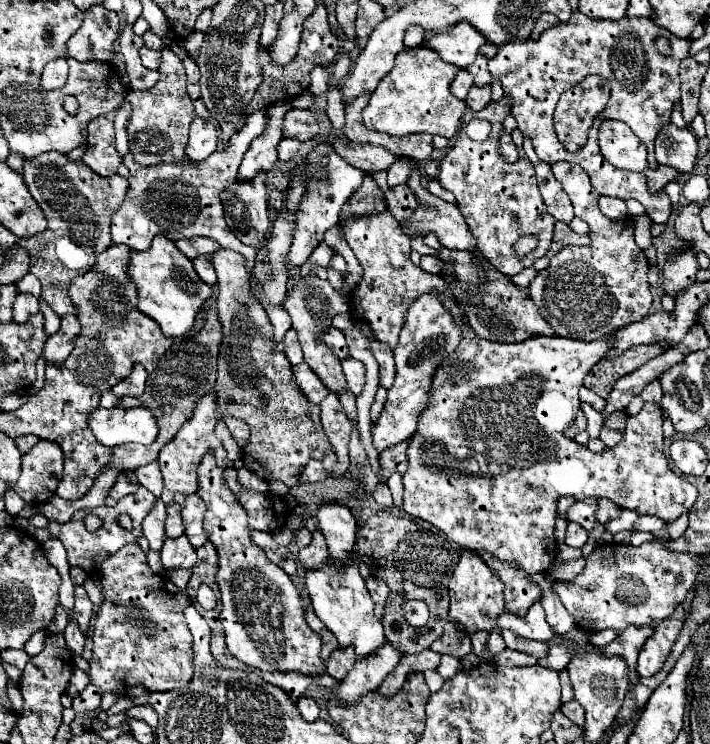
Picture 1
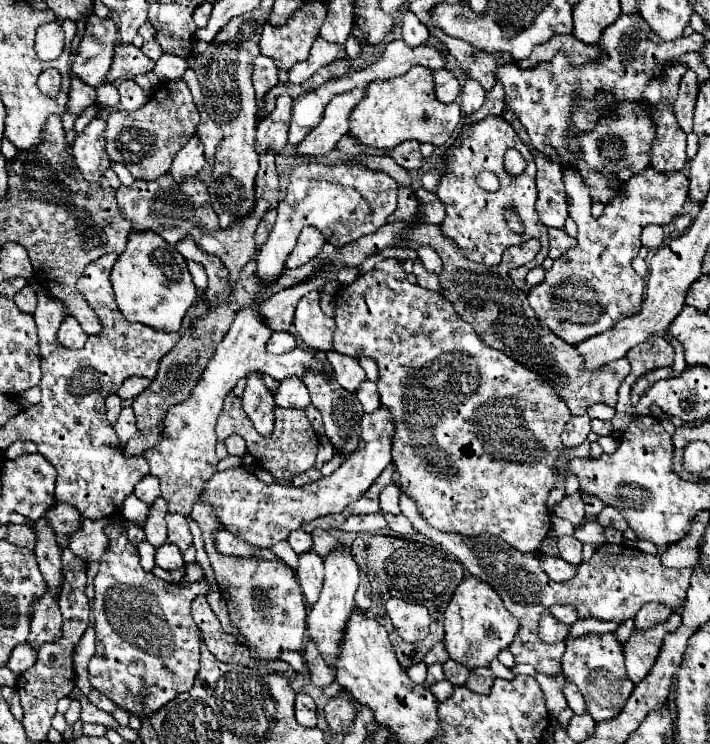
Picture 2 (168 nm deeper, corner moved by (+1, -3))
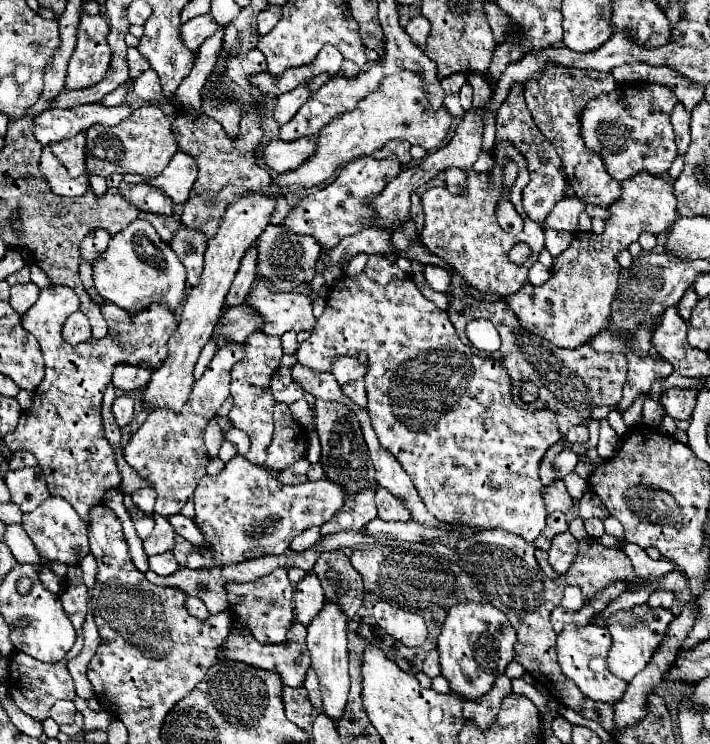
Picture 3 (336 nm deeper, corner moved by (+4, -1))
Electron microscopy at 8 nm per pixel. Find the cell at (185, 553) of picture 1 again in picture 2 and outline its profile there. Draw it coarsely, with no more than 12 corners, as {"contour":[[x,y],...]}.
{"contour":[[176,545],[158,547],[154,563],[162,569],[182,569]]}

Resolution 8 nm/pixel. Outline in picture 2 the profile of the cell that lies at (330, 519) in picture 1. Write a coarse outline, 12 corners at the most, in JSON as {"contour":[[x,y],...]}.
{"contour":[[350,551],[326,557],[324,589],[306,627],[336,667],[360,583]]}

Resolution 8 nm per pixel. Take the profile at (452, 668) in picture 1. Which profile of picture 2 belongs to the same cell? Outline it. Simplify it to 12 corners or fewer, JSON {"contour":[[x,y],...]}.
{"contour":[[434,663],[428,667],[426,685],[444,679],[442,665]]}

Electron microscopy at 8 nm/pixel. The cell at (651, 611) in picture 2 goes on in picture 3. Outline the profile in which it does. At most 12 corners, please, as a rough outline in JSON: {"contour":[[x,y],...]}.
{"contour":[[655,591],[649,595],[649,607],[669,609],[675,601],[671,591]]}

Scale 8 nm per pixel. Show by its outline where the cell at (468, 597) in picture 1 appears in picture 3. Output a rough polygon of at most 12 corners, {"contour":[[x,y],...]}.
{"contour":[[489,601],[447,611],[437,649],[453,693],[479,699],[513,659]]}

